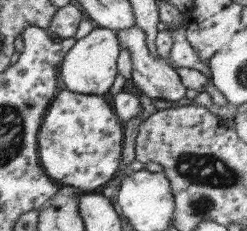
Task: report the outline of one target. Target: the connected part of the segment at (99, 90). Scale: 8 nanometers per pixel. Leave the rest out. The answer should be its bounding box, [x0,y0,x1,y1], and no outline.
[59,27,121,96]

